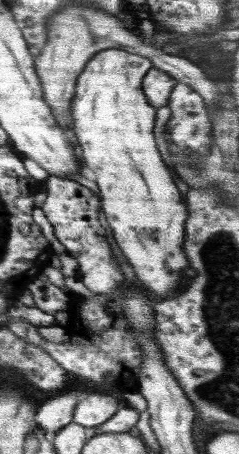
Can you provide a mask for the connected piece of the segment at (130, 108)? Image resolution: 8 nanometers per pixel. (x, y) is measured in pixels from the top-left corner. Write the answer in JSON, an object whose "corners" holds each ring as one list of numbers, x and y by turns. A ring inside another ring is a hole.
{"corners":[[108,48,94,54,77,78,70,114,81,161,96,174,102,210,113,231,113,238,133,267,139,282,157,296,166,299,181,292,185,284,182,270,188,267,188,260,182,246,185,242,184,226,188,210,171,177,170,168,165,166,156,147,153,134,156,108,148,103,142,90,143,78,152,66,148,58,127,52,126,49]]}

